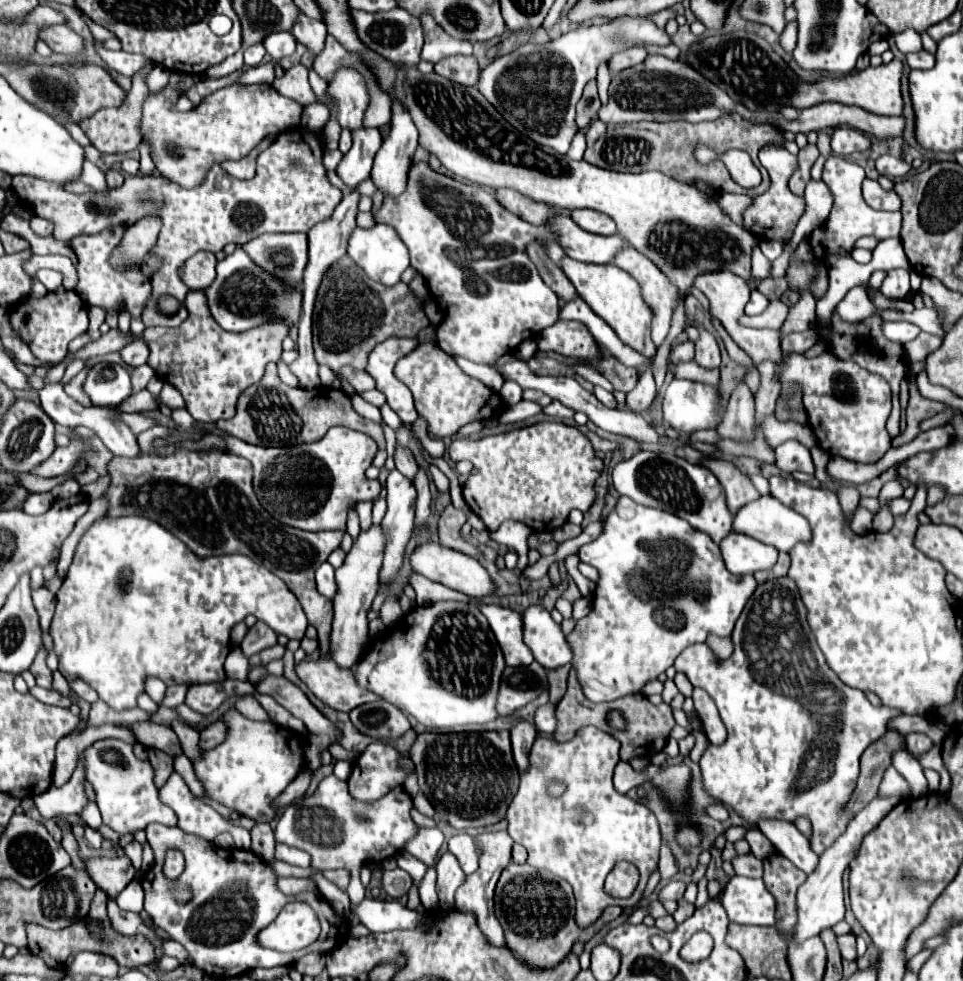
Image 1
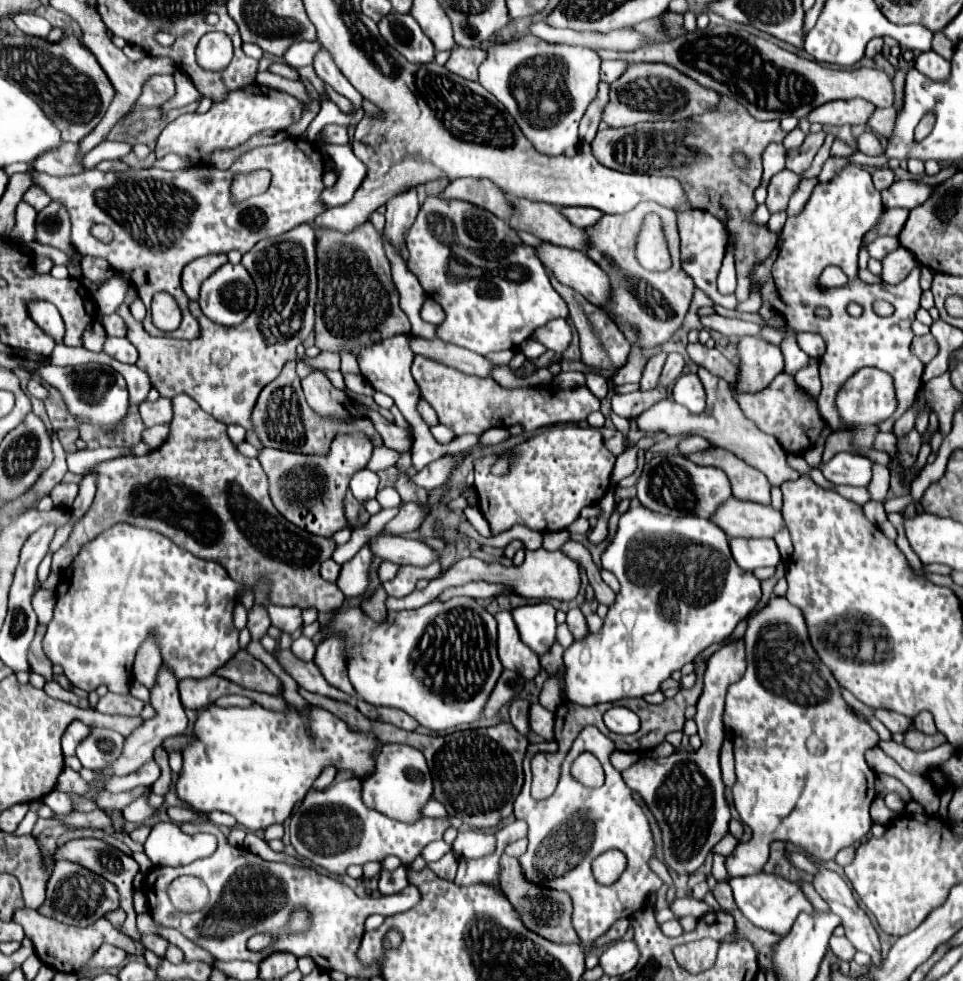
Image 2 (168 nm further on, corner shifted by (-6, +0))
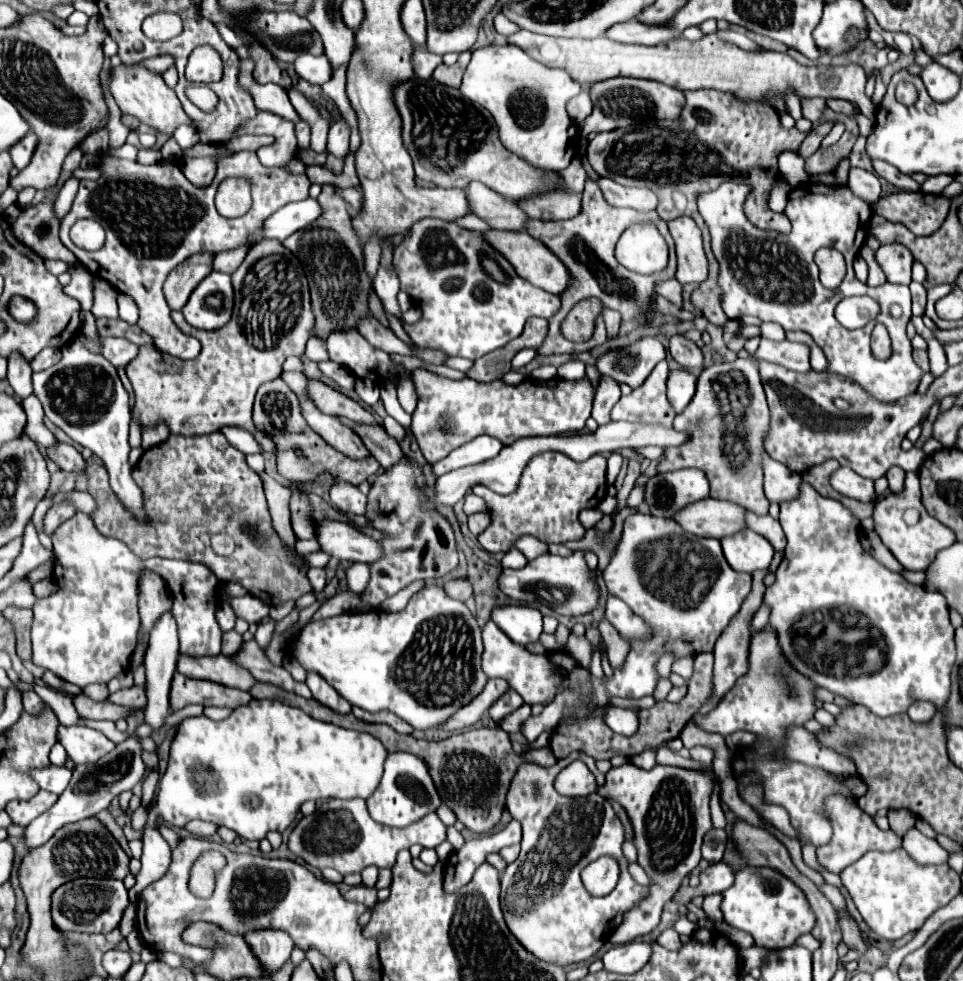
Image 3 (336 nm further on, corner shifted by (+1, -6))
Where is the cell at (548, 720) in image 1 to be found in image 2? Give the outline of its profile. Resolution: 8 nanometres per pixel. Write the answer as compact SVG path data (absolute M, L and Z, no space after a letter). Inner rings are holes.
M531 704L529 708L529 728L531 732L543 736L545 740L553 740L553 712L545 710L541 704Z

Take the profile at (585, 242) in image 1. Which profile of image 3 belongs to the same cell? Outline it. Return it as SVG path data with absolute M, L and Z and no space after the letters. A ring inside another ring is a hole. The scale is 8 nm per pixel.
M470 182L466 192L472 212L484 218L492 228L514 230L514 232L526 230L530 218L526 216L526 212L522 212L522 208L516 202L506 200L504 196L500 196L498 192L490 190L480 182Z

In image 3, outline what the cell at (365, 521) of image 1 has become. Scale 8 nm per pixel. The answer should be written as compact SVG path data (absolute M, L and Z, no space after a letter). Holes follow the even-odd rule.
M344 482L344 488L332 488L330 490L330 500L342 512L366 514L368 498L364 494L360 494L360 490L356 486L348 484L348 482Z

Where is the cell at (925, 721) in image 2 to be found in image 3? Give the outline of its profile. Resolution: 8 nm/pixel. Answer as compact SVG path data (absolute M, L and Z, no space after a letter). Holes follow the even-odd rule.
M914 702L910 708L908 708L908 716L912 722L918 722L918 724L926 724L928 720L932 720L932 716L936 714L936 708L930 704L930 702Z

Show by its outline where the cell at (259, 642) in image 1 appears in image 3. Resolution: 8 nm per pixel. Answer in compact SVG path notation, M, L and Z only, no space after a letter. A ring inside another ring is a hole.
M242 596L242 598L232 598L230 600L230 606L232 610L236 612L238 618L246 620L248 624L258 624L260 620L268 618L268 604L264 604L262 600L258 600L256 596Z

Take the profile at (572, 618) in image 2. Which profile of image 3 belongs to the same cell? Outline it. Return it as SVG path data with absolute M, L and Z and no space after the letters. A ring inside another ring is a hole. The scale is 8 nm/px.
M570 630L570 636L568 636L568 640L566 640L564 650L566 650L570 656L574 656L582 668L588 668L590 656L592 656L592 646L590 646L590 640L588 640L586 636L578 636L578 634L574 634L574 632Z

